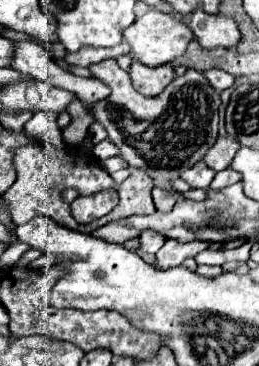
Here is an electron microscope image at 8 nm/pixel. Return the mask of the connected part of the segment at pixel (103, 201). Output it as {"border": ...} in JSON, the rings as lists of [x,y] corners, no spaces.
{"border":[[[107,188],[97,194],[91,194],[91,196],[79,196],[71,204],[71,214],[79,224],[89,224],[89,222],[109,214],[117,206],[117,202],[119,202],[117,190]]]}

